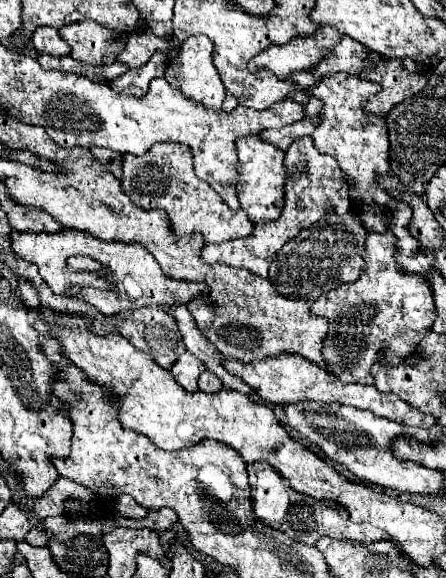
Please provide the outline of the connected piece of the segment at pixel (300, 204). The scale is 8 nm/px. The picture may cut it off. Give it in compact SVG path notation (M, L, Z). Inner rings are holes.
M311 136L297 138L285 152L285 206L277 220L273 222L259 222L255 224L255 230L251 236L241 240L231 240L223 244L205 244L201 250L201 258L207 264L229 264L235 268L245 268L261 278L267 276L269 264L275 258L275 252L295 238L303 228L309 228L311 224L323 220L327 214L347 214L351 210L349 200L349 186L345 182L345 174L339 170L339 164L319 154L313 146ZM235 246L235 248L233 248Z

